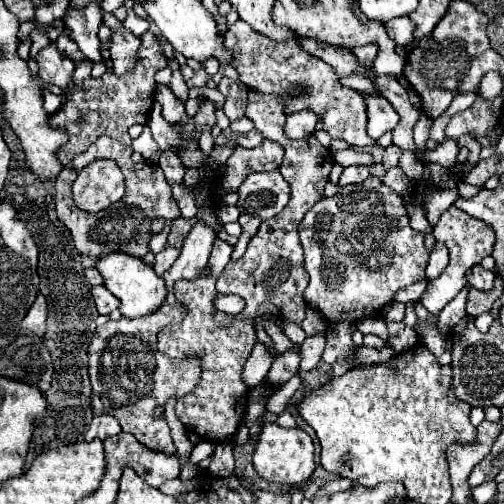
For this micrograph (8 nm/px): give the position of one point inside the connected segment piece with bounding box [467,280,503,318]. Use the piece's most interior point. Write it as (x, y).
(478, 302)

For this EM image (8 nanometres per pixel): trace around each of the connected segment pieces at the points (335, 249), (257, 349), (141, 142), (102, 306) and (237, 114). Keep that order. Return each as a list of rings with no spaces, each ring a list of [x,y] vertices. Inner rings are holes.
[[[369,176],[363,186],[345,186],[339,188],[333,198],[319,200],[301,220],[299,238],[305,250],[305,270],[309,274],[309,284],[303,294],[305,302],[317,308],[331,324],[347,320],[357,324],[359,320],[377,314],[383,306],[393,302],[397,290],[425,278],[429,254],[423,246],[423,234],[409,226],[409,214],[405,212],[403,200],[373,176]]]
[[[257,342],[253,346],[251,356],[243,370],[243,380],[249,384],[249,388],[255,388],[261,380],[265,380],[269,368],[271,368],[271,362],[273,362],[273,356],[271,356],[269,348],[265,348],[265,344]]]
[[[146,125],[139,138],[133,140],[133,152],[141,154],[143,158],[147,158],[147,162],[159,162],[159,156],[163,154],[163,150],[157,146],[157,142],[153,140],[151,130]]]
[[[93,286],[91,294],[95,298],[95,306],[97,306],[99,314],[109,314],[115,308],[119,308],[119,300],[105,286]]]
[[[223,78],[223,80],[217,84],[217,88],[219,88],[219,92],[225,96],[225,106],[223,106],[225,116],[227,116],[231,122],[242,118],[245,113],[249,88],[247,88],[245,84],[241,84],[241,82],[233,82],[231,78]]]

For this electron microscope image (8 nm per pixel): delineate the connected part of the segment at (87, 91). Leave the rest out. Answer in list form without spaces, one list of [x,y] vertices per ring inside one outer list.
[[[147,30],[141,36],[141,54],[139,56],[141,56],[141,62],[137,64],[135,72],[129,72],[125,76],[107,72],[99,78],[87,78],[81,86],[73,86],[73,84],[69,86],[67,102],[55,114],[49,116],[49,126],[65,130],[69,136],[69,142],[63,144],[55,152],[57,160],[63,166],[67,166],[77,154],[85,152],[103,134],[129,146],[131,144],[131,138],[127,134],[129,126],[147,124],[149,110],[153,106],[153,92],[157,88],[155,72],[161,68],[167,68],[167,58],[163,54],[163,46],[151,30]]]

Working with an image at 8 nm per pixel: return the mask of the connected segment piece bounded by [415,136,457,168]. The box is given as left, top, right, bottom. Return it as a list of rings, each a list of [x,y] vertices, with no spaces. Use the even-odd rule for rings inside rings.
[[[445,136],[445,140],[437,146],[437,150],[425,150],[425,152],[415,152],[417,162],[425,164],[441,164],[445,168],[455,168],[455,158],[457,158],[457,140]]]

